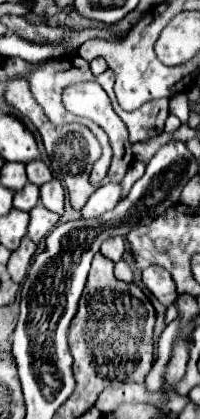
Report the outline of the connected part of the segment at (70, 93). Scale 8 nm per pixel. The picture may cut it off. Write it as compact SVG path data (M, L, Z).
M79 82L73 84L69 88L65 88L63 92L63 106L67 112L75 114L75 116L83 116L83 118L91 118L95 124L99 124L111 142L113 148L113 160L111 160L111 168L102 183L109 183L111 180L123 180L129 164L134 162L134 155L132 152L132 144L129 142L129 134L125 124L121 122L121 118L115 114L115 110L111 108L111 100L107 96L107 92L97 84L97 82Z

